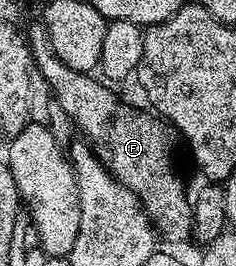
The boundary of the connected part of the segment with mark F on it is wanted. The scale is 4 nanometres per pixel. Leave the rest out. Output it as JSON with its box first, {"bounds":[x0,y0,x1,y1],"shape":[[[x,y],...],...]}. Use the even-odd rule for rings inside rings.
{"bounds":[24,19,194,242],"shape":[[[35,19],[30,30],[25,30],[24,36],[30,46],[32,65],[37,76],[39,73],[50,84],[59,107],[78,124],[79,131],[87,137],[83,138],[89,142],[111,175],[135,193],[155,230],[170,241],[189,242],[194,228],[194,211],[191,198],[188,193],[186,197],[186,189],[174,170],[174,153],[170,150],[167,126],[149,112],[141,113],[138,109],[121,105],[114,98],[110,90],[113,88],[109,84],[103,83],[97,76],[76,71],[61,61],[52,52],[45,21]]]}

